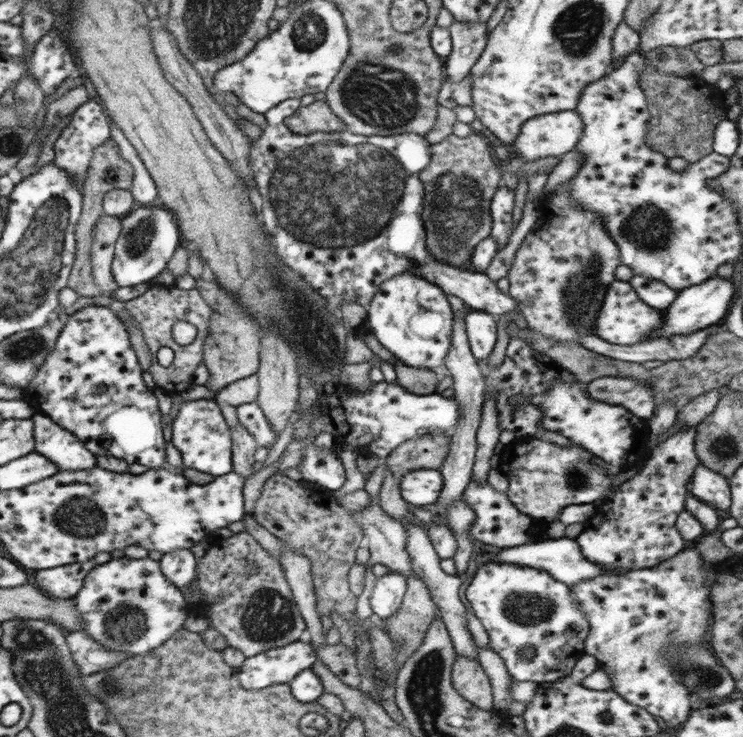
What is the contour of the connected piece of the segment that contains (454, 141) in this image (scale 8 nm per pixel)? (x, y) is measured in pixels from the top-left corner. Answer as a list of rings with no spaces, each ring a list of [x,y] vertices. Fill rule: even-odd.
[[[452,133],[440,143],[431,144],[430,154],[430,164],[419,174],[425,191],[422,218],[426,228],[426,248],[430,250],[430,256],[434,256],[434,260],[465,268],[468,267],[477,244],[490,237],[490,204],[495,191],[503,185],[503,176],[499,170],[501,162],[495,158],[484,138],[476,134],[460,138]]]

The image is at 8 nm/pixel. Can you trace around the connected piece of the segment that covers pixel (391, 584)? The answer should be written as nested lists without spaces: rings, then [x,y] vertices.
[[[392,572],[377,577],[376,586],[374,586],[374,592],[370,599],[373,612],[382,619],[390,618],[401,608],[406,592],[407,581],[404,575]]]

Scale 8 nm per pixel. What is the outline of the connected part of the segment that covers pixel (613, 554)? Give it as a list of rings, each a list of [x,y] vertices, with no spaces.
[[[696,426],[684,428],[668,436],[668,440],[658,444],[646,455],[645,464],[638,474],[617,487],[611,498],[598,504],[598,515],[595,520],[587,523],[582,534],[576,538],[576,543],[579,544],[585,560],[599,565],[606,571],[626,573],[637,569],[653,568],[677,556],[690,546],[676,529],[676,522],[678,514],[685,510],[685,502],[689,496],[689,483],[699,463],[695,453],[695,438]]]

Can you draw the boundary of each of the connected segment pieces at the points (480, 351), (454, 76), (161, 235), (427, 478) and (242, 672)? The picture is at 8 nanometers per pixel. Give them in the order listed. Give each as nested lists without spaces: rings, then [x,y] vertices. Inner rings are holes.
[[[469,309],[465,313],[465,331],[471,353],[477,360],[486,360],[496,346],[497,317],[486,311]]]
[[[454,21],[449,28],[453,45],[447,57],[446,72],[448,80],[459,82],[471,73],[474,63],[485,50],[488,39],[488,23]]]
[[[144,204],[135,210],[132,209],[120,218],[120,223],[122,223],[122,232],[114,244],[111,264],[113,278],[120,288],[138,286],[156,278],[162,270],[166,269],[166,264],[172,258],[174,250],[179,244],[183,244],[175,213],[167,207],[164,208],[162,204]]]
[[[416,469],[401,479],[400,499],[414,506],[437,502],[443,487],[443,476],[436,469]]]
[[[296,641],[246,658],[238,669],[237,678],[244,688],[257,691],[275,684],[289,683],[316,662],[318,657],[312,644]]]

